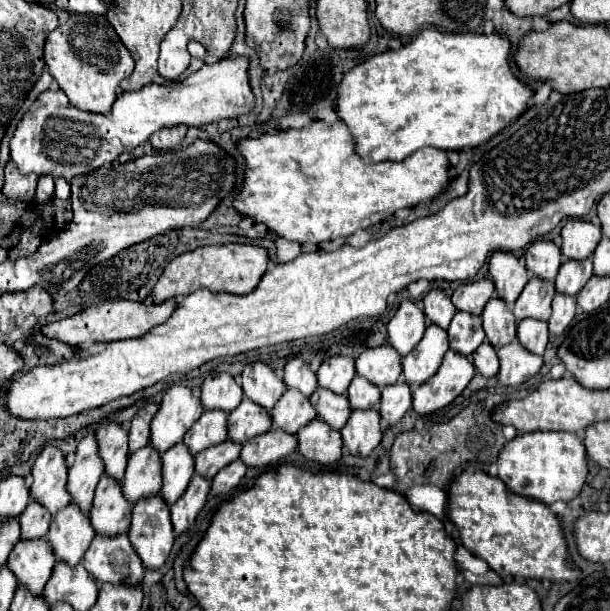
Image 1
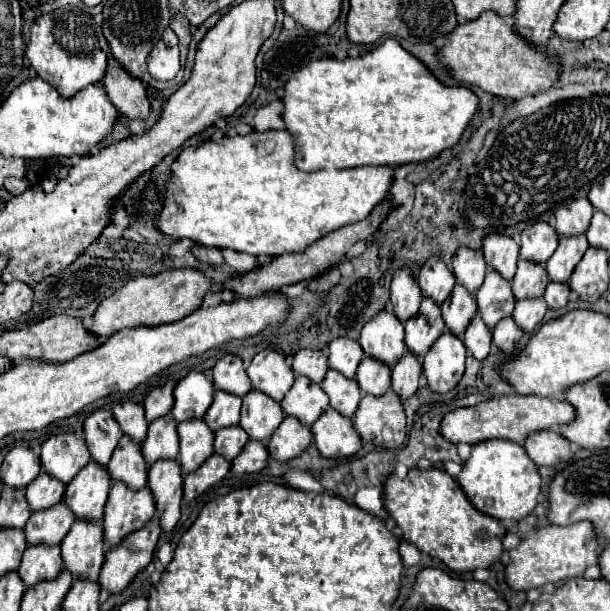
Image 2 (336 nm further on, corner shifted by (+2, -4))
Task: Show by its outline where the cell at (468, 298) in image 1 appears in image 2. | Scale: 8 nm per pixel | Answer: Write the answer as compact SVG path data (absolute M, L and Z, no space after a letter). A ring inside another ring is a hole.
M459 247L451 259L451 265L453 265L457 283L461 283L469 293L477 293L477 289L481 287L481 281L485 279L485 273L487 273L483 255L469 247Z

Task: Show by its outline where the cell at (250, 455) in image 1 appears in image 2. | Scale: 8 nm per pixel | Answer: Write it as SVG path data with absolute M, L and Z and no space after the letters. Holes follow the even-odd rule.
M285 417L283 423L277 427L277 431L267 441L269 457L277 461L289 461L297 457L299 453L303 453L309 447L311 439L313 435L309 427L301 425L297 417Z

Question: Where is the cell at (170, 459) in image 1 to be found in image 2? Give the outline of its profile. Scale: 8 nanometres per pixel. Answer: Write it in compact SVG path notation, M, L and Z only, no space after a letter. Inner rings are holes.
M203 419L179 423L179 463L183 473L195 471L213 453L213 431Z

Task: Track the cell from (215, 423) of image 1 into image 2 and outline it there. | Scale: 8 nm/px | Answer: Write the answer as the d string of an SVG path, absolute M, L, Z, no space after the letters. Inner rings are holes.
M217 391L203 419L213 431L219 431L223 427L239 425L239 409L241 409L241 397L233 397L231 393Z

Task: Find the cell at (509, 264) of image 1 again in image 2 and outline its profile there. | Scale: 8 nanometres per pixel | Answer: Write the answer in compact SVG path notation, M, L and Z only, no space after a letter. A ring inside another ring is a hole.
M489 233L483 239L483 255L491 269L495 269L507 281L513 279L519 261L519 245L513 237L501 233Z

